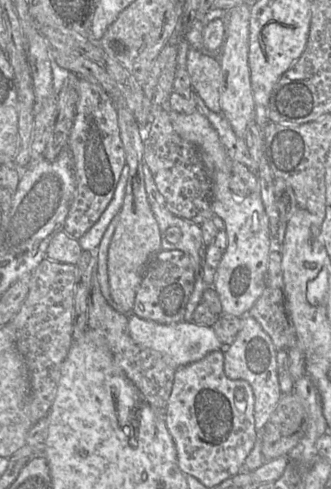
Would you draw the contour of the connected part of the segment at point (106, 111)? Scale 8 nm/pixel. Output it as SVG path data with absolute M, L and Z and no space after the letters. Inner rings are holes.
M75 75L64 77L68 82L75 84L78 94L76 113L67 144L72 154L76 188L64 222L64 231L78 240L98 221L112 200L126 160L120 138L117 109L112 99L96 84Z

